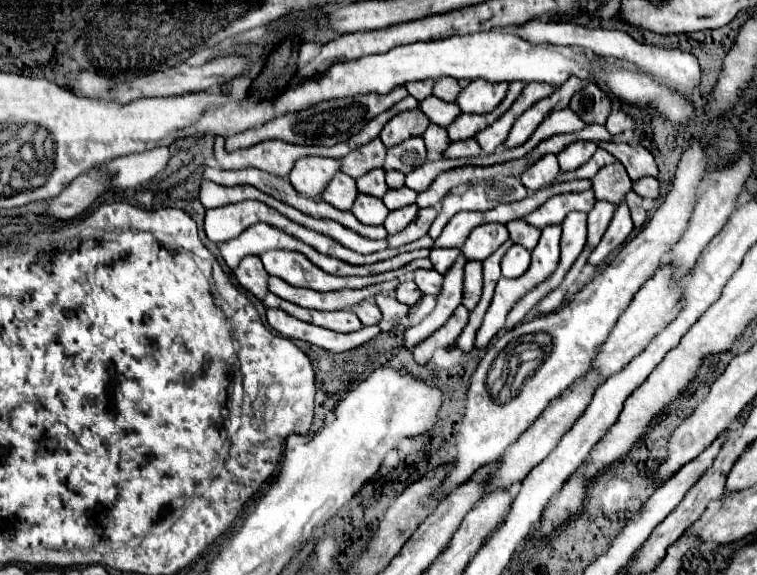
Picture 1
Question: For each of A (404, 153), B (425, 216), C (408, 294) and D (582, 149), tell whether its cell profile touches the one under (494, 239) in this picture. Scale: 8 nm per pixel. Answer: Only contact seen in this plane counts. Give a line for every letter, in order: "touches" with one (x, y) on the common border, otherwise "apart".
A: apart
B: apart
C: apart
D: apart

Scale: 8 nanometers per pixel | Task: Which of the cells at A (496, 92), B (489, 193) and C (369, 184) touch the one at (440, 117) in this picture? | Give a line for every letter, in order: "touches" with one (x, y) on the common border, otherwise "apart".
A: touches (459, 106)
B: apart
C: apart

